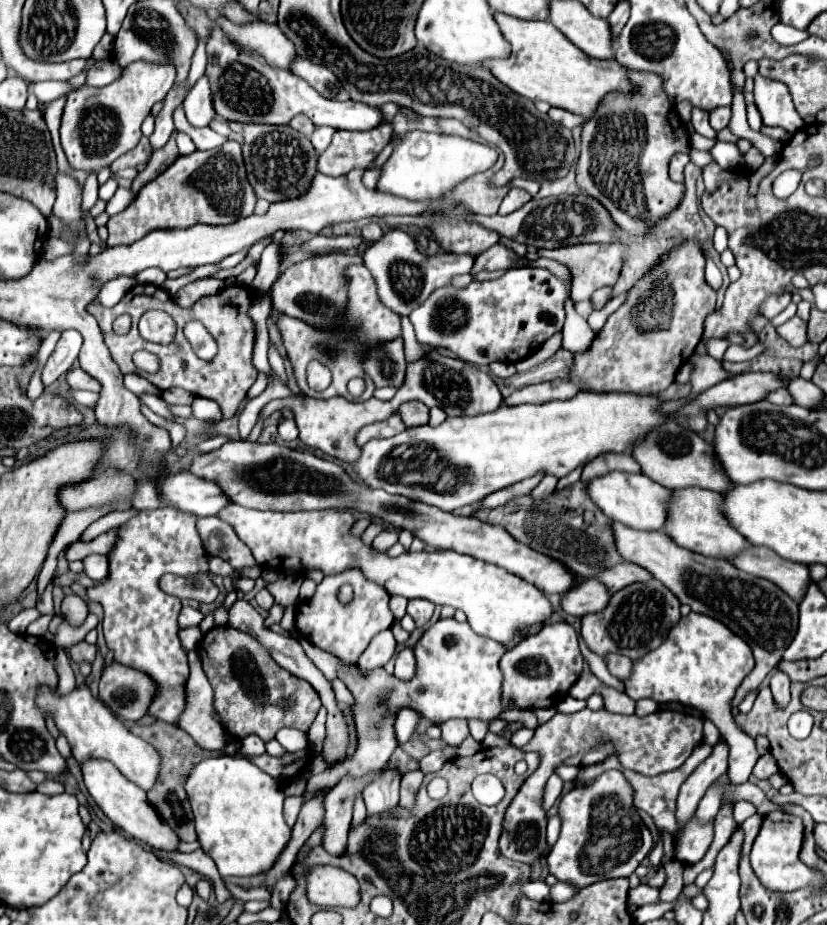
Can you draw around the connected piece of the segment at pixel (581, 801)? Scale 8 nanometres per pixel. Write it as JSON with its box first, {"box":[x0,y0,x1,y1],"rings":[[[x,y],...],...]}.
{"box":[546,769,654,887],"rings":[[[618,769],[604,771],[588,785],[576,783],[558,807],[562,829],[546,863],[558,881],[570,881],[576,887],[588,887],[602,879],[630,877],[650,853],[654,841],[634,805],[634,791]]]}

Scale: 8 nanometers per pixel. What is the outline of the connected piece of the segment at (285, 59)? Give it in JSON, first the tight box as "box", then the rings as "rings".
{"box":[214,15,296,71],"rings":[[[220,15],[214,23],[220,25],[222,31],[226,31],[226,37],[230,37],[230,41],[236,45],[246,47],[248,51],[258,51],[258,55],[262,55],[272,67],[286,67],[292,71],[290,63],[296,59],[294,43],[290,43],[290,39],[278,31],[276,23],[256,19],[246,25],[234,25],[234,21],[226,19],[224,15]]]}

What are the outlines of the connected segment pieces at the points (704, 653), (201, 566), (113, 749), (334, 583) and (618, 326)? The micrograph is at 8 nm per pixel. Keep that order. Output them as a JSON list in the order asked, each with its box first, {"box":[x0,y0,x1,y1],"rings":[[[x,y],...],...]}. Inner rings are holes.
[{"box":[626,613,758,785],"rings":[[[690,613],[688,617],[682,617],[668,633],[668,639],[654,651],[650,651],[648,655],[644,655],[642,659],[634,661],[634,675],[626,681],[626,695],[632,697],[634,701],[638,699],[654,699],[658,703],[670,703],[670,701],[678,701],[682,705],[700,709],[702,715],[706,719],[710,719],[722,733],[722,737],[726,739],[726,743],[730,745],[730,763],[728,763],[728,775],[730,781],[734,785],[740,785],[744,781],[748,781],[752,767],[758,761],[758,751],[754,745],[754,739],[748,737],[736,723],[734,717],[730,713],[730,699],[736,691],[736,687],[742,683],[742,679],[754,669],[754,657],[752,657],[752,649],[744,643],[744,639],[740,639],[738,635],[734,635],[724,623],[718,623],[716,619],[710,619],[708,615],[702,613]]]},{"box":[86,507,209,725],"rings":[[[160,507],[152,511],[140,511],[134,519],[120,525],[116,547],[108,555],[108,579],[98,587],[86,589],[88,599],[102,603],[104,617],[102,629],[106,647],[114,653],[114,661],[136,671],[146,673],[156,683],[156,697],[152,699],[148,713],[154,719],[166,721],[170,725],[178,725],[178,719],[186,707],[186,679],[190,675],[188,653],[180,645],[178,639],[178,615],[180,615],[180,599],[172,595],[164,595],[158,581],[166,573],[176,575],[195,575],[209,572],[209,555],[202,547],[200,535],[196,531],[196,517],[190,513],[182,513],[174,507]]]},{"box":[38,685,162,791],"rings":[[[88,685],[76,687],[70,695],[64,695],[64,697],[58,697],[54,689],[42,687],[42,691],[38,693],[38,707],[44,713],[54,715],[54,721],[58,729],[66,735],[72,755],[78,763],[86,763],[90,759],[106,759],[106,761],[112,761],[126,779],[130,779],[144,791],[150,791],[150,787],[154,787],[162,757],[150,743],[132,735],[124,727],[124,723],[102,701],[92,697]]]},{"box":[296,569,394,663],"rings":[[[358,569],[342,571],[342,575],[326,575],[316,587],[316,593],[296,605],[296,629],[312,645],[336,655],[346,663],[356,663],[370,639],[376,633],[392,627],[394,615],[388,607],[388,601],[388,591],[378,583],[370,583],[370,579],[366,579]],[[344,583],[354,587],[354,599],[348,605],[342,605],[336,597],[338,587]]]},{"box":[504,243,716,405],"rings":[[[682,243],[678,249],[674,249],[670,255],[666,255],[650,273],[646,273],[632,289],[624,305],[614,311],[602,331],[592,341],[590,349],[584,353],[576,353],[574,361],[570,365],[570,375],[566,379],[546,381],[538,385],[524,387],[504,399],[506,405],[520,405],[520,403],[544,403],[554,399],[572,399],[576,393],[580,393],[580,387],[586,385],[588,389],[600,393],[600,391],[632,391],[632,393],[660,393],[668,389],[678,369],[682,367],[684,351],[690,343],[690,349],[696,349],[696,345],[702,339],[702,325],[704,319],[714,313],[716,309],[716,291],[706,283],[704,279],[704,255],[698,249],[698,243]]]}]

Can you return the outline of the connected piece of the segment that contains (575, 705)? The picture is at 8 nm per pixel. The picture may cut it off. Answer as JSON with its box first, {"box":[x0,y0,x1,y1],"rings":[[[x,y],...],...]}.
{"box":[556,695,586,713],"rings":[[[568,695],[562,703],[556,705],[556,711],[560,711],[560,713],[572,713],[572,711],[578,711],[578,709],[584,709],[584,707],[586,707],[584,701],[578,701],[578,699],[574,699],[574,697]]]}

